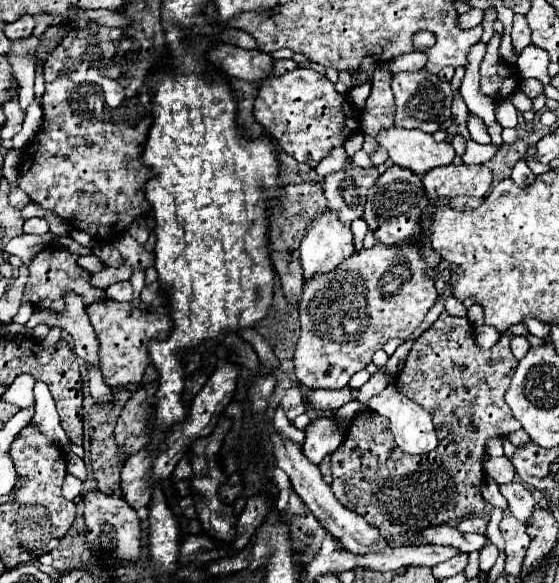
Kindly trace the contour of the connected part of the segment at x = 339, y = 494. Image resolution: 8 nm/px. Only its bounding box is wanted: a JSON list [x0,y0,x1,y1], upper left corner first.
[332,313,520,547]

